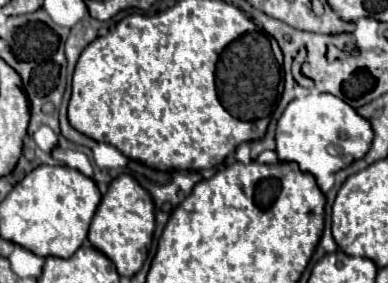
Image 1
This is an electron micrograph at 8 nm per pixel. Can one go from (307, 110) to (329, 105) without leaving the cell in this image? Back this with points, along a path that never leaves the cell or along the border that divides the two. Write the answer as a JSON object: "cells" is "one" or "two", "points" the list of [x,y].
{"cells":"one","points":[[318,108]]}

